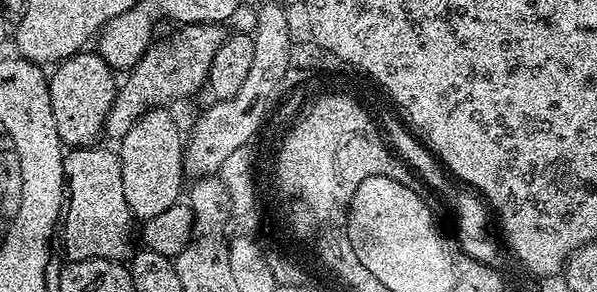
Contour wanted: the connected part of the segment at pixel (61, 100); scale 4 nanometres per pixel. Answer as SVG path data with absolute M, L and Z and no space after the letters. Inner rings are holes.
M96 52L72 54L64 62L56 63L57 70L48 75L49 99L51 112L55 116L55 128L59 132L62 143L69 148L80 148L94 145L102 137L107 120L107 112L111 112L111 104L119 89L119 82L114 71Z

